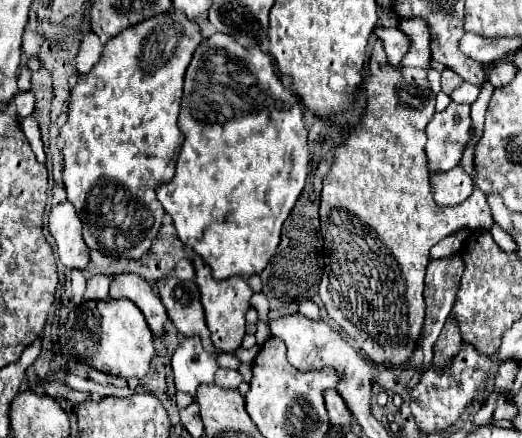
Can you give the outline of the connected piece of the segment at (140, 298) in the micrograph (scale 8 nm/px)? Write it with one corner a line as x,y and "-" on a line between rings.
134,273
114,275
108,299
130,299
142,311
150,331
154,335
164,333
164,323
168,321
168,313
164,311
164,305
154,293
154,289
140,275

